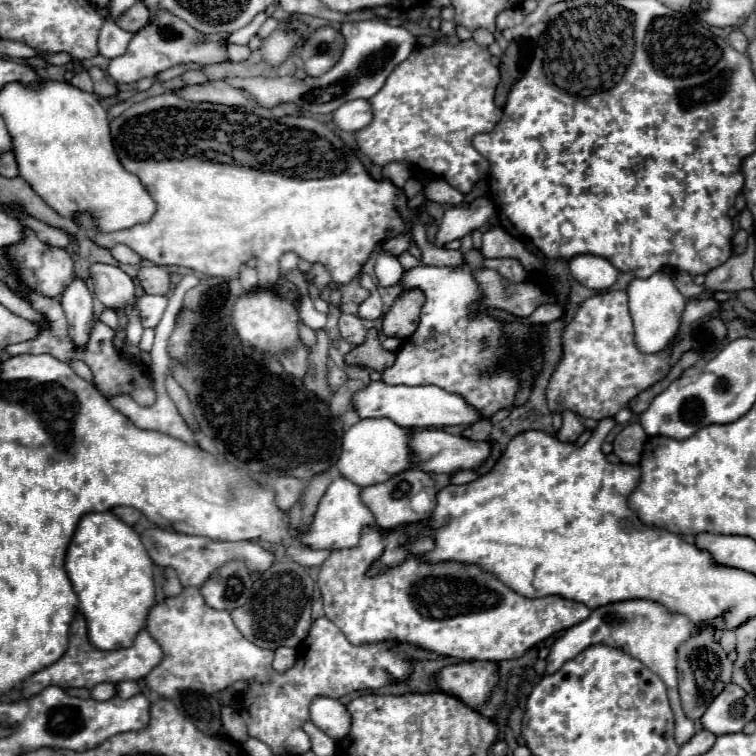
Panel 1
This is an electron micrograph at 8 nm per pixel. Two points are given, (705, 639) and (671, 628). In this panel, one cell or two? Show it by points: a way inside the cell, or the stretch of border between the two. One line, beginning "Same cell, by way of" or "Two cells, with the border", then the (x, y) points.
Two cells, with the border (678, 688), (676, 662), (679, 645), (688, 641), (689, 637), (698, 633), (702, 628), (713, 628), (715, 637), (718, 640)

